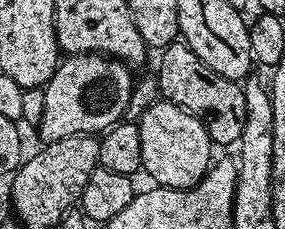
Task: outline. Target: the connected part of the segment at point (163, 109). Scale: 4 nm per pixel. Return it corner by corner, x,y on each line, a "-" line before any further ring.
156,99
140,117
141,169
152,177
156,186
164,189
191,189
206,175
213,164
211,136
205,131
201,119
189,115
172,101

